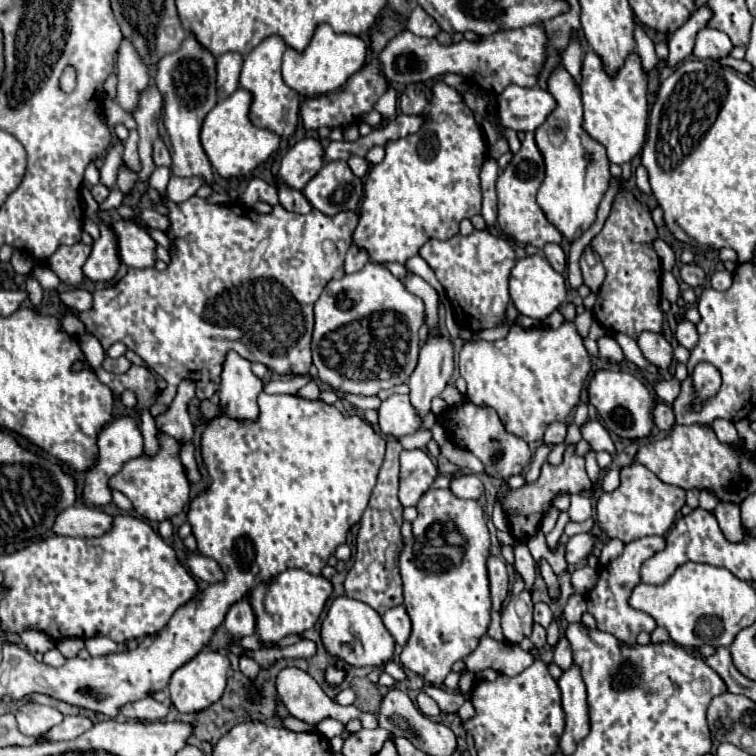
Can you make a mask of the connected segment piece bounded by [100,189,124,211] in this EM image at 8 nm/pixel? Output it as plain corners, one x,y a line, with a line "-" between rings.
112,189
112,191
110,191
110,195
108,195
108,199
106,199
104,203
100,203
100,211
106,211
106,209
116,209
116,207
122,203
122,199
124,199
124,195
122,195
120,191

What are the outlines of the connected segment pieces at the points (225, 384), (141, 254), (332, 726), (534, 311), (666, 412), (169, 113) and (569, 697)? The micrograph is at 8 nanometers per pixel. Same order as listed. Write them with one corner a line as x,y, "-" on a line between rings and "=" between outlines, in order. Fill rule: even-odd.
228,351
220,373
220,409
234,419
256,419
256,397
262,391
262,381
252,373
252,363
236,351
=
120,219
112,225
112,229
118,237
118,253
122,263
138,269
156,265
158,243
152,239
146,225
140,225
132,219
=
324,719
324,721
320,721
318,725
316,725
316,731
318,733
324,733
324,737
328,737
328,739
332,739
332,737
336,737
336,735
340,735
340,737
348,737
348,731
344,729
344,723
340,723
340,721
336,721
336,719
=
530,255
530,257
518,259
512,269
512,275
510,275
510,299
520,315
542,321
564,303
564,299
566,299
564,277
560,273
556,273
544,257
=
660,401
660,403
656,405
656,409
654,409
654,423
656,423
658,429
662,429
662,431
670,431
670,429
676,425
672,407
=
188,37
180,47
180,51
160,61
156,75
156,87
164,99
164,109
158,121
158,129
172,155
172,175
202,177
206,185
214,183
214,173
200,145
200,125
208,115
208,111
216,105
214,65
216,59
206,49
202,49
194,37
=
576,663
562,673
562,677
558,679
558,687
562,691
562,707
566,713
566,729
560,737
560,751
564,755
572,755
578,741
584,739
590,729
584,681

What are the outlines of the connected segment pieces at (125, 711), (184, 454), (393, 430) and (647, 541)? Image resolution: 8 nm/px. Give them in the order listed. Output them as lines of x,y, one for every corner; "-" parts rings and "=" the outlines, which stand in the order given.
150,695
136,701
136,703
126,703
120,707
120,713
128,719
138,719
138,721
160,721
168,715
168,707
164,703
154,701
=
190,441
183,443
180,458
184,468
186,469
187,477
190,482
197,482
201,478
197,462
194,458
194,452
195,448
=
392,395
386,401
382,401
378,409
378,421
384,435
400,439
404,435
412,435
420,429
432,427
436,417
428,417
424,425
416,425
416,413
412,413
412,405
408,401
408,395
=
642,537
636,539
632,543
626,543
624,553
610,561
602,571
600,571
600,579
596,583
596,587
588,593
586,603
588,603
588,611
594,615
598,629
612,633
614,637
620,637
620,641
628,641
628,643
636,643
636,635
640,631
652,631
656,627
656,623
652,621
652,617
648,617
646,613
640,613
636,609
632,609
628,605
628,597
632,593
632,589
640,583
640,565
650,559
654,553
658,553
660,549
664,549
664,537

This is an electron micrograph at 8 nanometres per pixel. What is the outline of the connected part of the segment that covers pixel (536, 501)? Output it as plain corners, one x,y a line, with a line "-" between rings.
568,447
568,449
566,449
562,465
548,465
548,463
544,463
544,465
542,465
540,479
538,479
536,483
524,485
524,487
520,487
518,491
508,491
506,485
500,487
498,495
504,497
504,509
506,509
506,515
508,515
508,519
510,519
510,533
514,535
514,539
526,543
530,537
536,535
544,511
552,505
552,499
554,499
558,493
570,493
570,495
572,495
572,493
580,493
582,489
590,489
590,487
592,487
592,481
588,479
586,469
584,469
584,457
574,455
572,449
574,449
574,447

